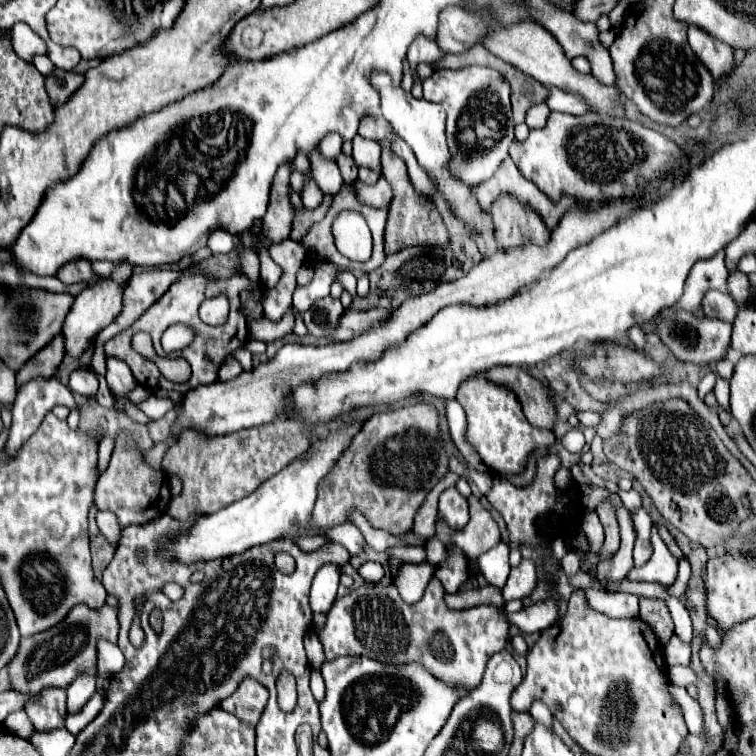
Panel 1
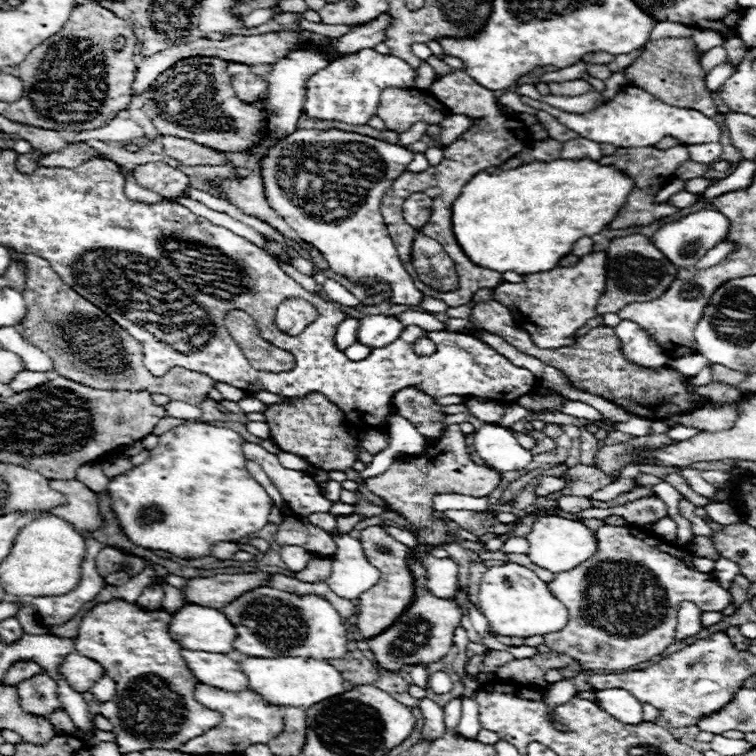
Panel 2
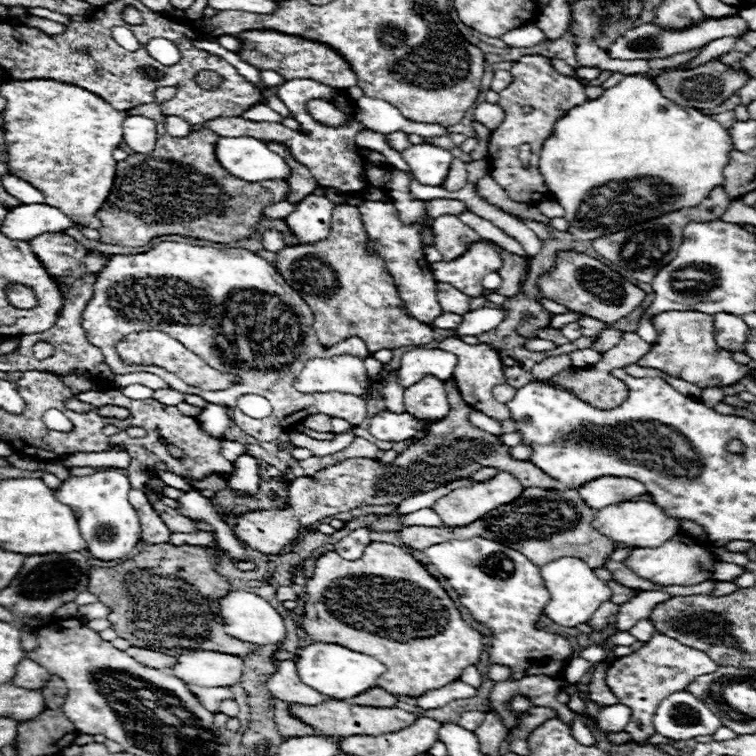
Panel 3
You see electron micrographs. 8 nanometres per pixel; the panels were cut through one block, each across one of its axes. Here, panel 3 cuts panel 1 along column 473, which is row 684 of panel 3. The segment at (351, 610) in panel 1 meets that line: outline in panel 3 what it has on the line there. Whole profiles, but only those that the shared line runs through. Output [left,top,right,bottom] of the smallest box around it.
[606,634,718,746]

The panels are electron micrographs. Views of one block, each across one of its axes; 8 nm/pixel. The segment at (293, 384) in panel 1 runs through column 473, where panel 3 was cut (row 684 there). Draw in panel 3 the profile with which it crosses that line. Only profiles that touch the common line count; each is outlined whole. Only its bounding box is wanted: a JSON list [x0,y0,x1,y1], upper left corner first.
[268,660,328,706]

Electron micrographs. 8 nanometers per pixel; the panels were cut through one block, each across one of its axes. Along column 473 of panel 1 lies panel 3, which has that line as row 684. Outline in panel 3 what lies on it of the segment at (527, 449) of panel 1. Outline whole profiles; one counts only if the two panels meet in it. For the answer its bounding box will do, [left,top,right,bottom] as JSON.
[302,542,482,696]

